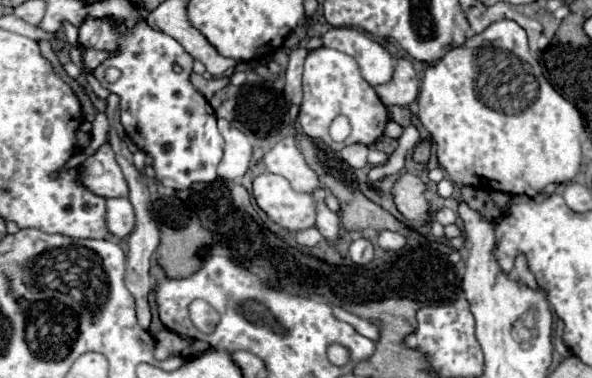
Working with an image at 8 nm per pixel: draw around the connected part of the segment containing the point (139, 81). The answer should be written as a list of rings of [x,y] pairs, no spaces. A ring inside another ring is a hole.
[[[85,19],[85,23],[79,27],[79,43],[85,49],[107,49],[107,51],[119,51],[115,57],[105,59],[97,67],[97,79],[103,87],[107,87],[111,93],[117,93],[121,97],[121,123],[127,131],[127,135],[153,157],[153,169],[157,179],[169,187],[169,189],[187,189],[191,183],[211,183],[217,179],[217,165],[223,157],[223,137],[217,129],[217,117],[209,101],[191,85],[189,73],[193,65],[193,57],[169,35],[155,31],[147,25],[145,19],[137,21],[133,29],[127,27],[115,27],[107,19]],[[173,65],[181,65],[181,73],[173,71]],[[109,67],[117,67],[121,71],[121,77],[117,83],[105,81],[105,71]]]

